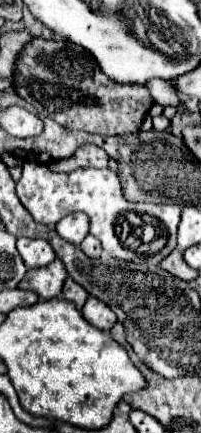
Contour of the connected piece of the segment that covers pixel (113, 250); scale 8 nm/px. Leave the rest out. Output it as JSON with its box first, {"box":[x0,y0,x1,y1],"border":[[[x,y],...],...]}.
{"box":[16,163,180,265],"border":[[[24,163],[22,177],[16,183],[16,195],[38,223],[56,225],[70,213],[86,213],[90,217],[90,233],[100,239],[108,255],[122,261],[156,265],[176,247],[180,205],[126,201],[122,197],[118,175],[110,169],[76,169],[72,173],[52,173],[46,165]]]}

